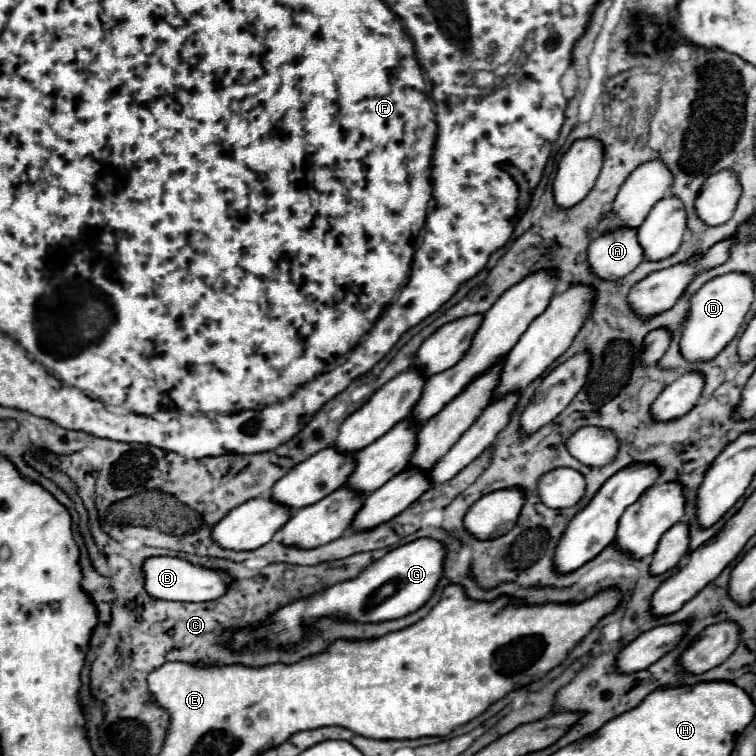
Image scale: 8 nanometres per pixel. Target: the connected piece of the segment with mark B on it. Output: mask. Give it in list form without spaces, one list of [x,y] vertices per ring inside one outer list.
[[[150,557],[144,563],[144,571],[146,591],[150,593],[150,597],[166,601],[214,601],[228,591],[230,583],[234,583],[234,579],[226,571],[200,567],[180,557]]]

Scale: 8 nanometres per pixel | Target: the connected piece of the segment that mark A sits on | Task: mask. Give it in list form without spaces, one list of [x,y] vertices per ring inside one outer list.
[[[620,227],[606,231],[588,247],[588,261],[602,279],[618,279],[628,275],[644,261],[644,249],[638,243],[636,227]]]

